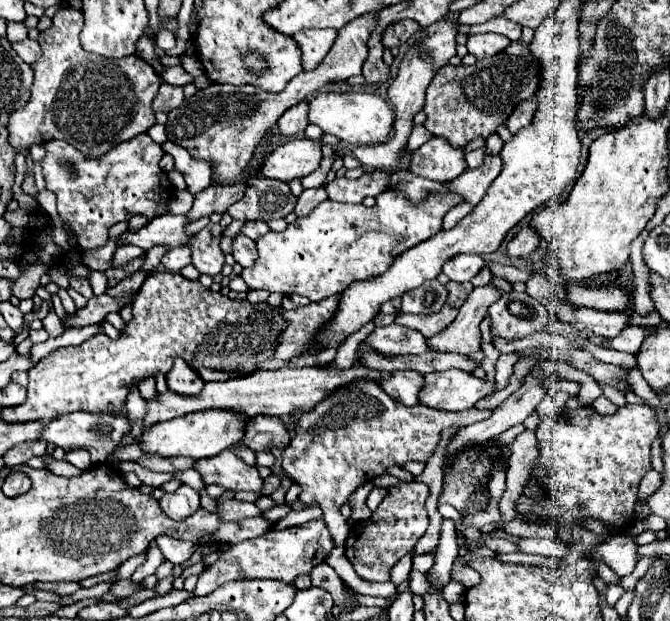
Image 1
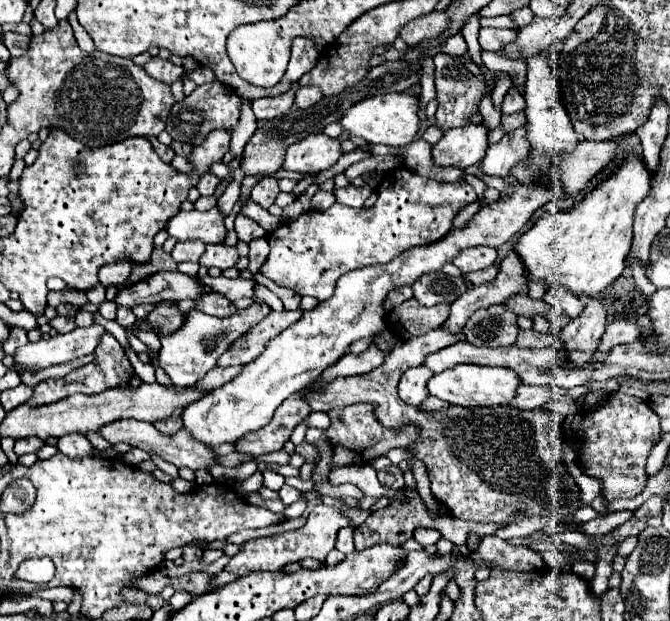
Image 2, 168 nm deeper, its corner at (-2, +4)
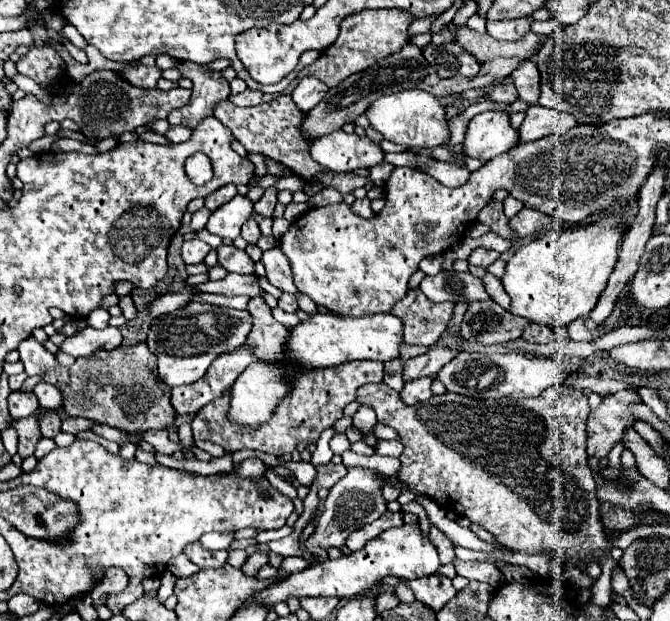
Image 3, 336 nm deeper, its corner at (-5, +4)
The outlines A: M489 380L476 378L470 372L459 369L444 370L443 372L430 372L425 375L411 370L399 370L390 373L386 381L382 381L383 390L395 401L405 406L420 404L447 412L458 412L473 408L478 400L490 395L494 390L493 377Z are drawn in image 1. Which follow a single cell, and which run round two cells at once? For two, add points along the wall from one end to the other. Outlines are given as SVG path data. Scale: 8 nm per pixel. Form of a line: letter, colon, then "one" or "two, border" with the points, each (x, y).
A: two, border (424, 375), (422, 386), (417, 392), (417, 399), (420, 403)

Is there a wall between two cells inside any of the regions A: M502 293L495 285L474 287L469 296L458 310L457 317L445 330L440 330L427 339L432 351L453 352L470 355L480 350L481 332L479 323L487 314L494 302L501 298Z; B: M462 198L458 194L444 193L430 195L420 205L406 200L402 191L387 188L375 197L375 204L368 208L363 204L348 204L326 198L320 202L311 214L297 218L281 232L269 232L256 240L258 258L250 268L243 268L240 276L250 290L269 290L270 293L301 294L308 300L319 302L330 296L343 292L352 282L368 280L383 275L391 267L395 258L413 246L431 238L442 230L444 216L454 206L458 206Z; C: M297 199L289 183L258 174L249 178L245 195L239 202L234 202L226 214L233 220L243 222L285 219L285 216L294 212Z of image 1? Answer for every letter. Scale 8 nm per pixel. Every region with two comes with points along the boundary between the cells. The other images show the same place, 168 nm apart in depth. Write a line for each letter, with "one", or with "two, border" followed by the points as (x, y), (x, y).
A: one
B: one
C: one

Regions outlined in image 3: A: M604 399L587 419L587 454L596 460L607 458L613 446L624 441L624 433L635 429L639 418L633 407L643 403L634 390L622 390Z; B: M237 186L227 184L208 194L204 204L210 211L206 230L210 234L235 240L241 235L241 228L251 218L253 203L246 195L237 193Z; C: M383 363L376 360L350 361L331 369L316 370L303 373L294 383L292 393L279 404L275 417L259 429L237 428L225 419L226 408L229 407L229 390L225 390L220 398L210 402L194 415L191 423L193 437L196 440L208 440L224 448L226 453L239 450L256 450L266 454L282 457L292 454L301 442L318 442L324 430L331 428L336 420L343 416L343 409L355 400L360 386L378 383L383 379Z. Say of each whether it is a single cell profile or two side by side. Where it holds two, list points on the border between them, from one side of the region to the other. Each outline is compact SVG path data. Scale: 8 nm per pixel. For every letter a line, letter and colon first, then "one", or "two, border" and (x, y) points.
A: one
B: two, border (236, 192), (223, 203), (210, 213)
C: one

